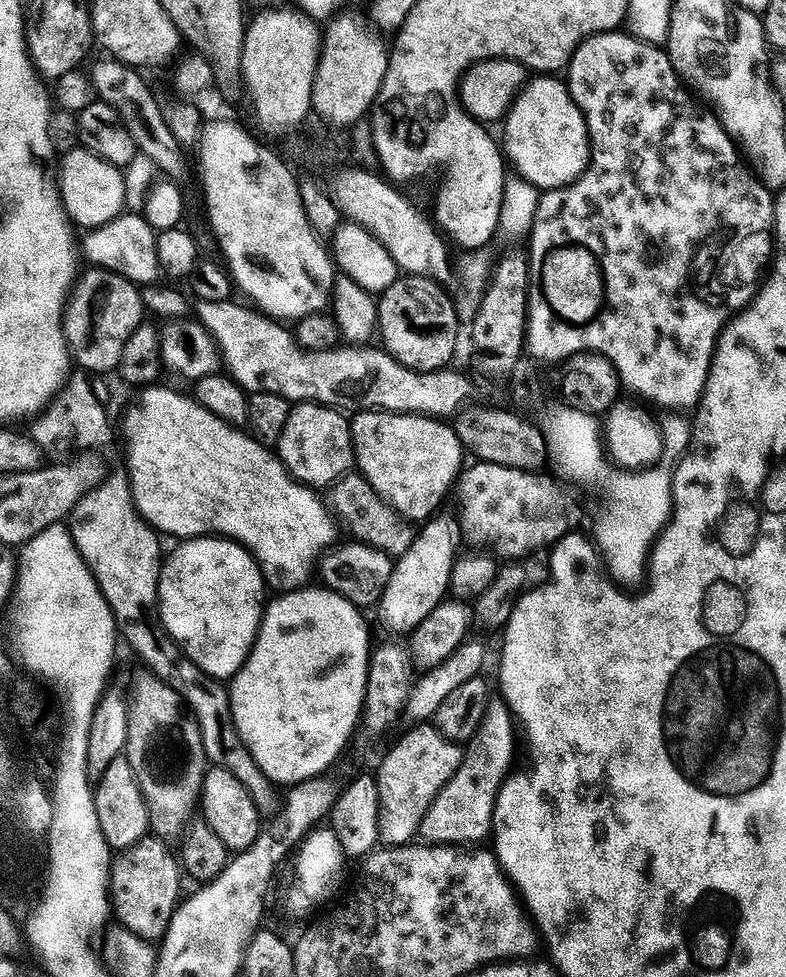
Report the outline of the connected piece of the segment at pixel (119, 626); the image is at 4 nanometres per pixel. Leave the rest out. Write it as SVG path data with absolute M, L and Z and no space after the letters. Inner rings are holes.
M114 471L107 477L100 487L88 493L77 504L70 515L70 533L72 536L80 536L80 544L77 546L79 551L84 548L81 558L88 564L88 569L92 572L92 577L98 582L106 602L116 619L116 630L121 637L128 639L128 644L144 659L144 664L149 673L154 676L163 677L163 679L172 682L178 689L181 697L186 701L187 707L194 713L198 721L200 737L202 742L208 740L207 748L230 748L229 737L220 740L216 732L220 732L220 720L230 720L229 713L212 697L212 692L204 688L210 684L210 678L201 670L197 664L183 662L179 664L176 660L164 656L164 652L177 651L178 645L171 636L164 630L163 623L158 622L158 609L160 607L160 570L162 567L162 555L160 556L161 537L141 518L132 503L132 488L128 482L127 471ZM96 524L100 524L100 552L96 552Z

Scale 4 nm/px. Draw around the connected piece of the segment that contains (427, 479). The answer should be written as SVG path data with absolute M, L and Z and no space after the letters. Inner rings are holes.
M371 410L351 421L355 467L379 499L405 521L427 522L441 511L440 503L466 462L455 427L440 418Z

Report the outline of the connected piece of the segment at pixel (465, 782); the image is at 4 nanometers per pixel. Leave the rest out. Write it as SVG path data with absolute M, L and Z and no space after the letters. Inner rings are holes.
M494 698L488 703L486 714L482 718L482 726L476 732L476 737L467 745L463 762L459 770L450 778L450 782L438 794L438 798L430 806L426 818L422 822L418 836L421 841L431 845L443 844L445 846L476 846L479 840L484 840L493 835L492 815L496 809L496 793L500 790L500 785L504 783L509 775L512 762L512 754L516 750L516 736L518 740L518 730L514 725L514 717L509 711L503 699Z

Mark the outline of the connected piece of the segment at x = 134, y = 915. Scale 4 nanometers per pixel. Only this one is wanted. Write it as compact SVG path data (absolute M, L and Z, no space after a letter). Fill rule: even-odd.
M145 838L134 847L123 849L112 866L110 889L114 916L117 921L120 919L119 927L144 940L163 941L168 924L182 900L180 876L181 861L174 855L173 849L159 838Z

